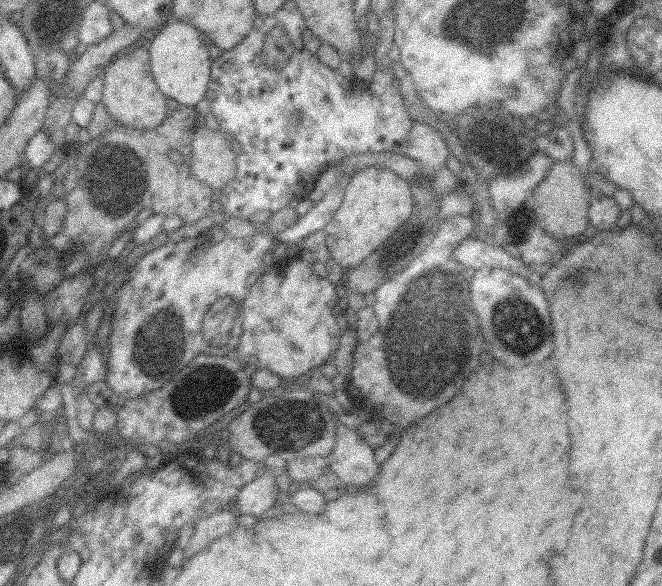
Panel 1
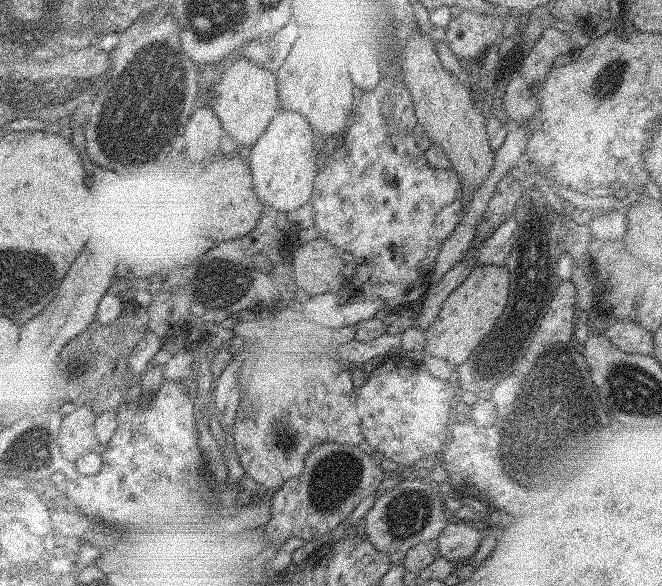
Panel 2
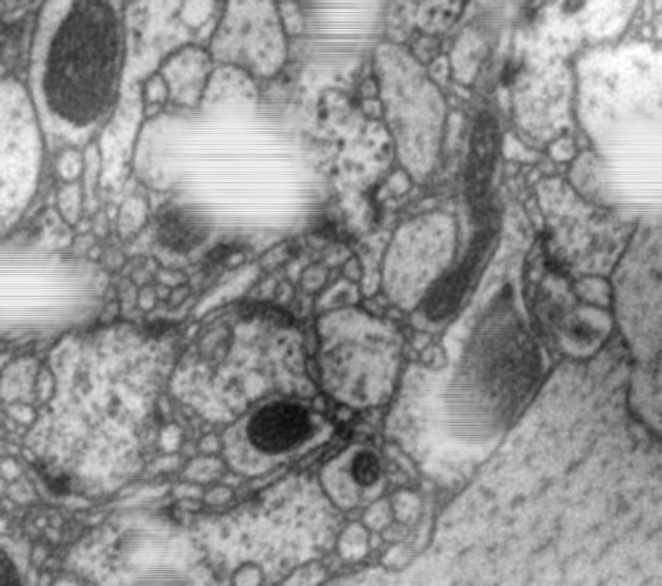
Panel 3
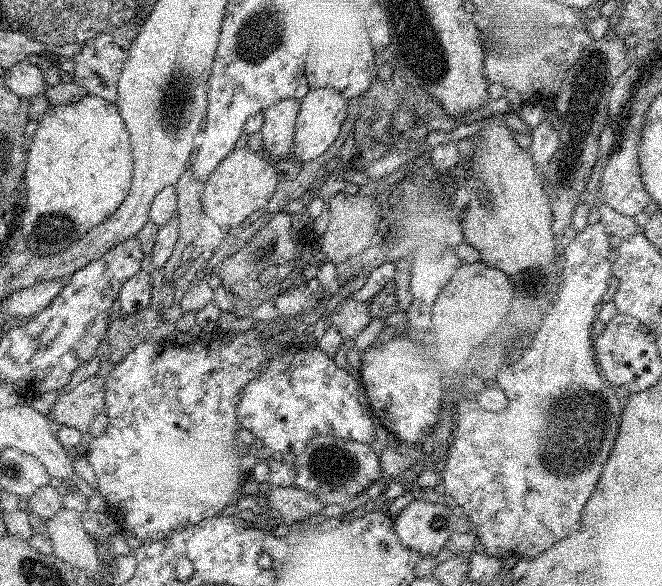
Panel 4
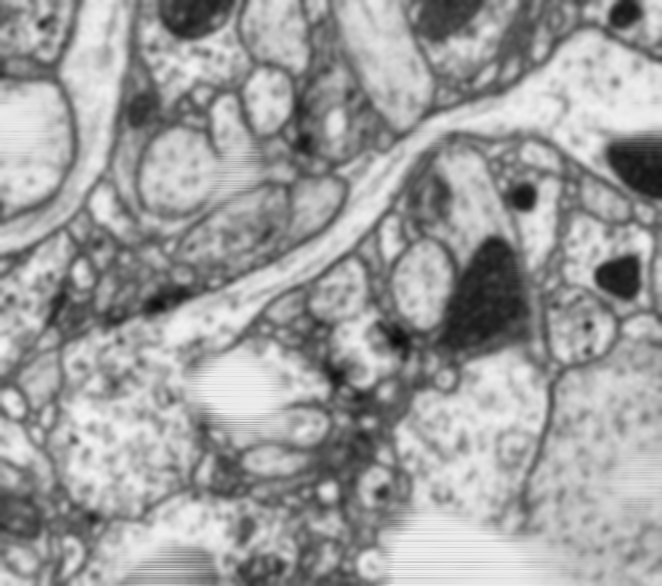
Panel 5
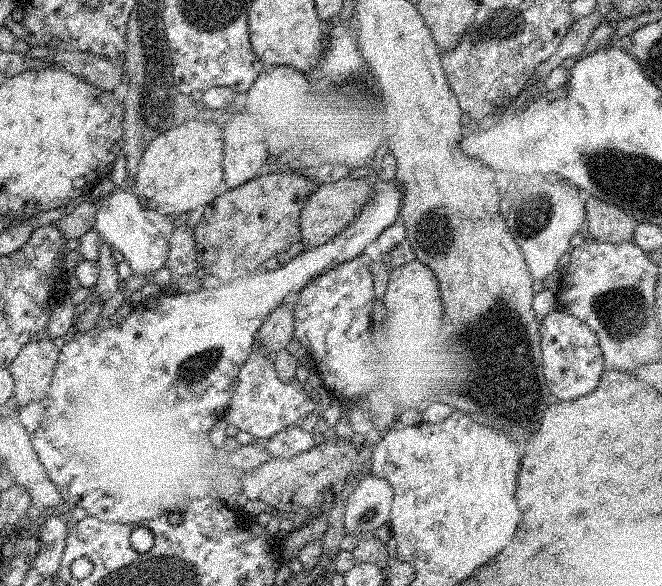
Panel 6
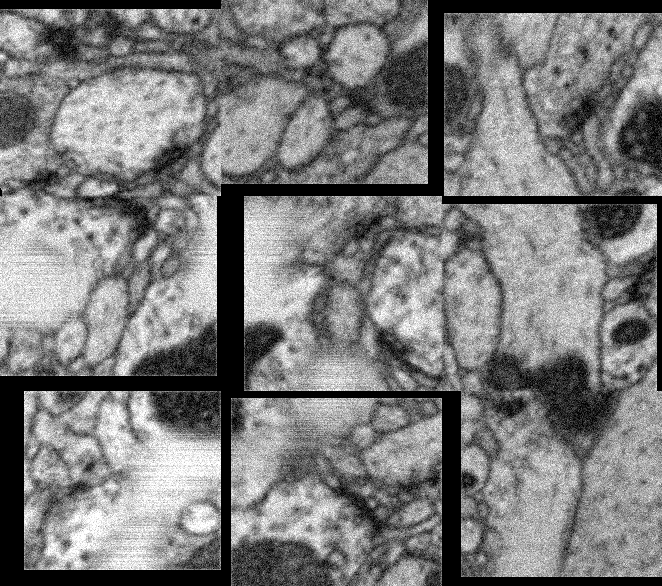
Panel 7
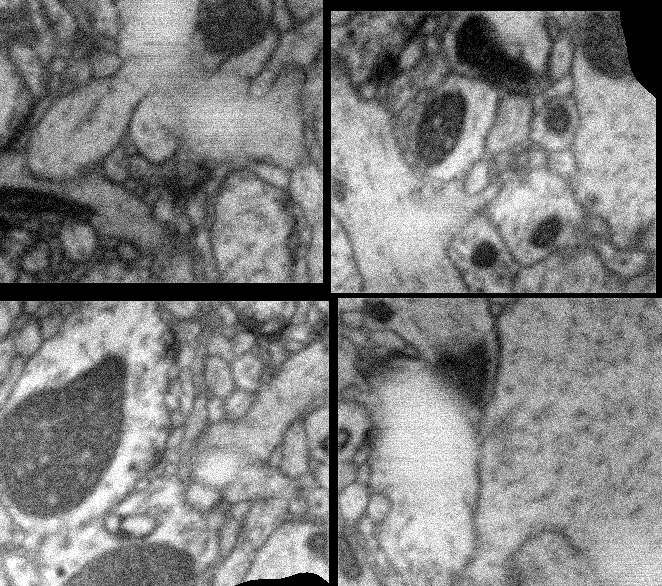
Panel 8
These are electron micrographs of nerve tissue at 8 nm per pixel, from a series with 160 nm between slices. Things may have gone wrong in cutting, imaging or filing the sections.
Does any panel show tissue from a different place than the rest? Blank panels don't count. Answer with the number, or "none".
none

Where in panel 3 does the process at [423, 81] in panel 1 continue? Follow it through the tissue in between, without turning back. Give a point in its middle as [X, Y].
[551, 31]

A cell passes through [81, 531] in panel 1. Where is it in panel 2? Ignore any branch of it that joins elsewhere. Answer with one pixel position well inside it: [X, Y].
[336, 585]

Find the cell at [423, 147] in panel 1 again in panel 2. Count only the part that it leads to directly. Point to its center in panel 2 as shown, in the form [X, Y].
[495, 250]

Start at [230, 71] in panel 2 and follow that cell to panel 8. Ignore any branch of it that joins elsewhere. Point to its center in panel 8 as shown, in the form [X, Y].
[156, 127]

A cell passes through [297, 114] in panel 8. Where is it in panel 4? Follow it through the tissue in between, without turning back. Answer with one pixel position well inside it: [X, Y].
[354, 220]

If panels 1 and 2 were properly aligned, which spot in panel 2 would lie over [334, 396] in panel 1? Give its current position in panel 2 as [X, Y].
[450, 482]

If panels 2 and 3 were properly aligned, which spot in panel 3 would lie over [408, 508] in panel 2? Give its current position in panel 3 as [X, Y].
[362, 466]

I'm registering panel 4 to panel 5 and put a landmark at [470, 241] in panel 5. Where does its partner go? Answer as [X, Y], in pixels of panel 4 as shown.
[516, 271]

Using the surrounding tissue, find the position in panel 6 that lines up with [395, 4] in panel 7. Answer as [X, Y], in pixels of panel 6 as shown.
[317, 35]

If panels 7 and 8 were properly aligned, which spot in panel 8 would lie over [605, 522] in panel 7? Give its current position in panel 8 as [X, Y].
[516, 446]

